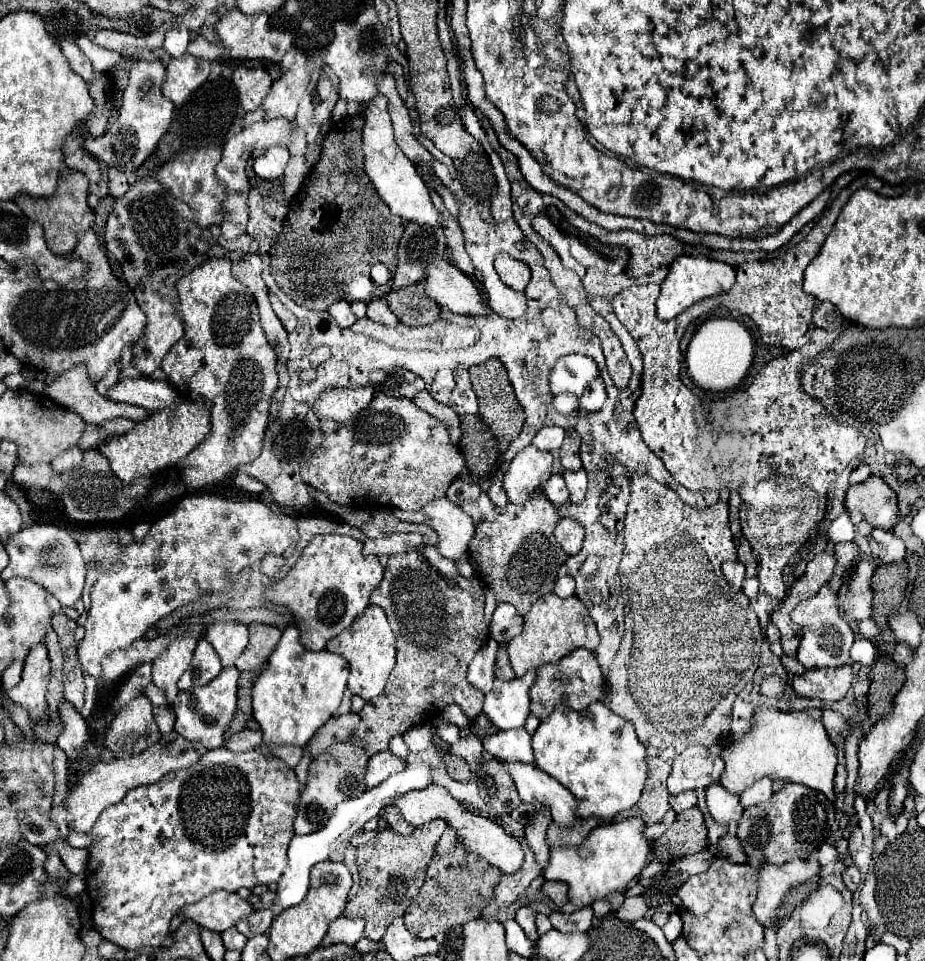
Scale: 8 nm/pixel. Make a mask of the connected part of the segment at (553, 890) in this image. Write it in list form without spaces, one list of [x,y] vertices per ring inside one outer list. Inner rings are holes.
[[[545,881],[541,891],[545,891],[557,907],[563,907],[569,903],[569,885],[561,881]]]

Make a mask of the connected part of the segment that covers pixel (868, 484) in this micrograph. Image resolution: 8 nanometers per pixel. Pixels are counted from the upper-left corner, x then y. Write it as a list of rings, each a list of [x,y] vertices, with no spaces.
[[[871,475],[863,483],[849,487],[845,507],[861,511],[873,527],[881,529],[893,529],[899,519],[897,497],[893,489],[881,477],[875,475]]]

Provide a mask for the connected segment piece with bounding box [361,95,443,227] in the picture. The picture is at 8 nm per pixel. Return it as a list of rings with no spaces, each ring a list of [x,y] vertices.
[[[377,95],[373,101],[365,107],[365,125],[363,125],[363,167],[371,183],[375,185],[379,197],[387,203],[393,215],[399,215],[405,221],[413,221],[417,225],[429,225],[429,227],[441,227],[441,213],[435,209],[435,205],[429,199],[429,191],[425,187],[425,181],[417,173],[415,165],[403,155],[403,151],[397,147],[393,139],[393,127],[387,113],[387,99],[383,95]]]

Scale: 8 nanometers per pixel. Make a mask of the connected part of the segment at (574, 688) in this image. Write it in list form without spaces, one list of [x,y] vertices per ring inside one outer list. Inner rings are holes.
[[[575,649],[569,655],[565,655],[559,663],[549,663],[537,669],[537,681],[531,689],[531,713],[537,715],[539,719],[545,719],[557,705],[567,705],[575,711],[581,711],[595,703],[601,697],[601,693],[603,675],[593,653],[587,649]]]

